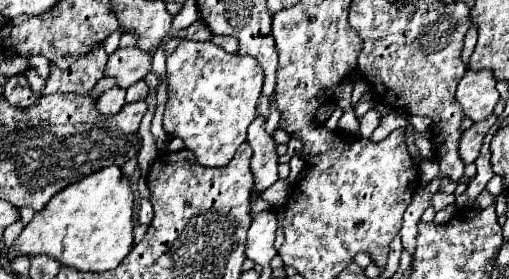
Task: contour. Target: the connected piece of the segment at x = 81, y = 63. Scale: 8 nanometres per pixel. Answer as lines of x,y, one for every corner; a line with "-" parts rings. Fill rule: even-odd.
95,44
85,56
77,58
69,70
61,70
59,66
49,64
49,78
41,90
41,96
49,96
55,92
75,92
81,96
93,96
95,84
105,76
107,52
103,44

